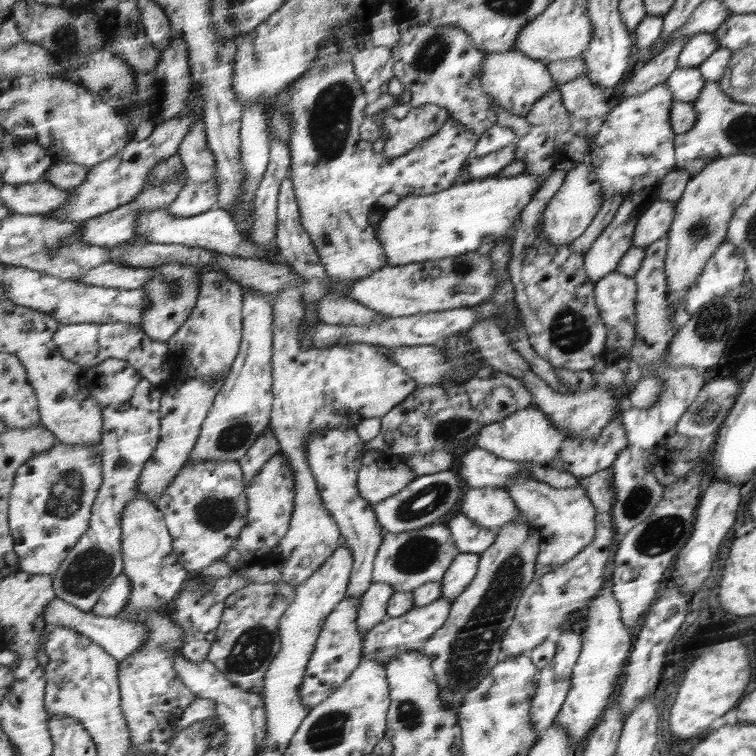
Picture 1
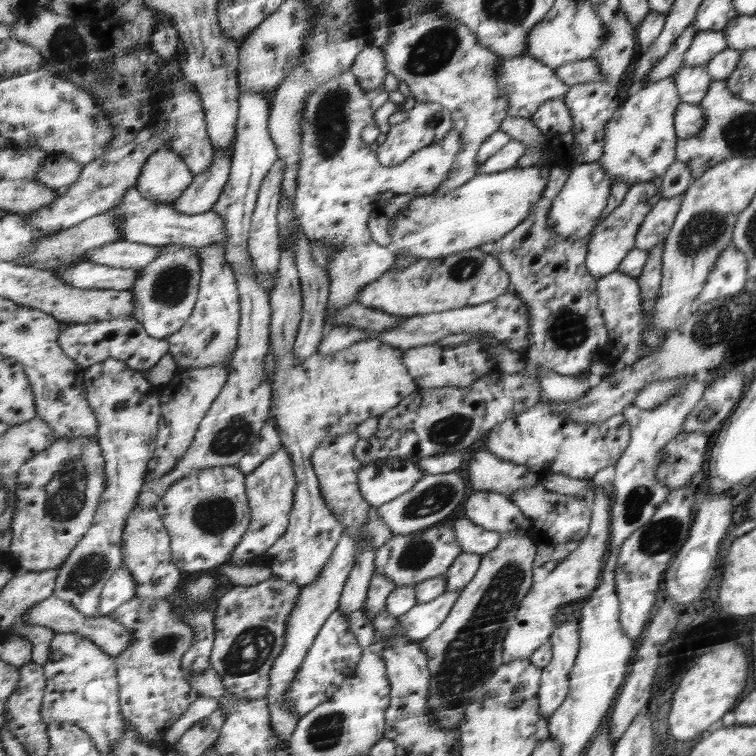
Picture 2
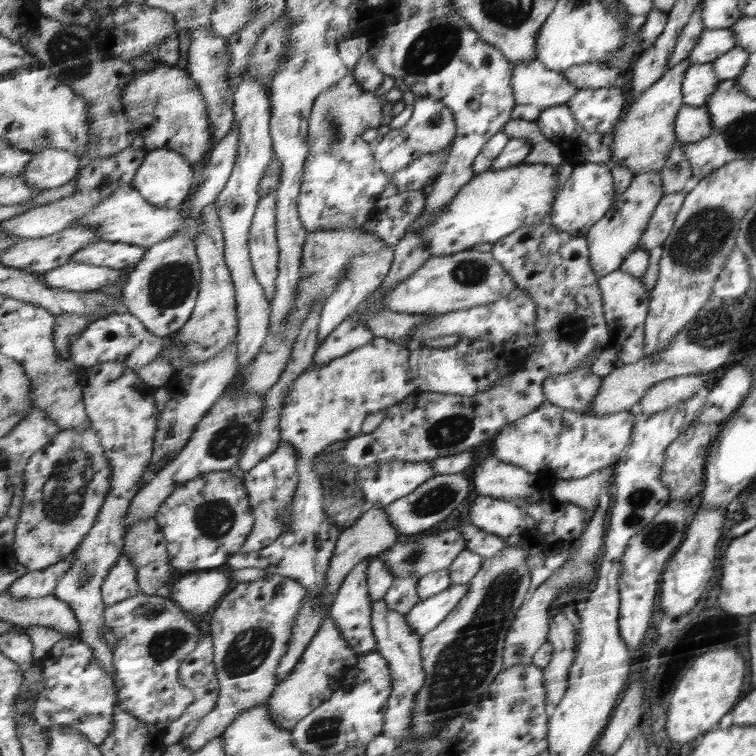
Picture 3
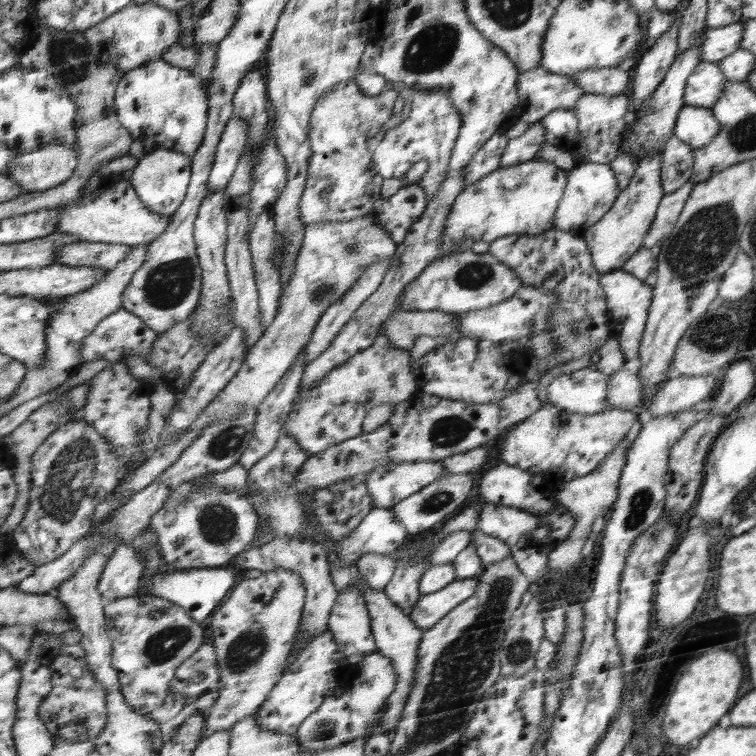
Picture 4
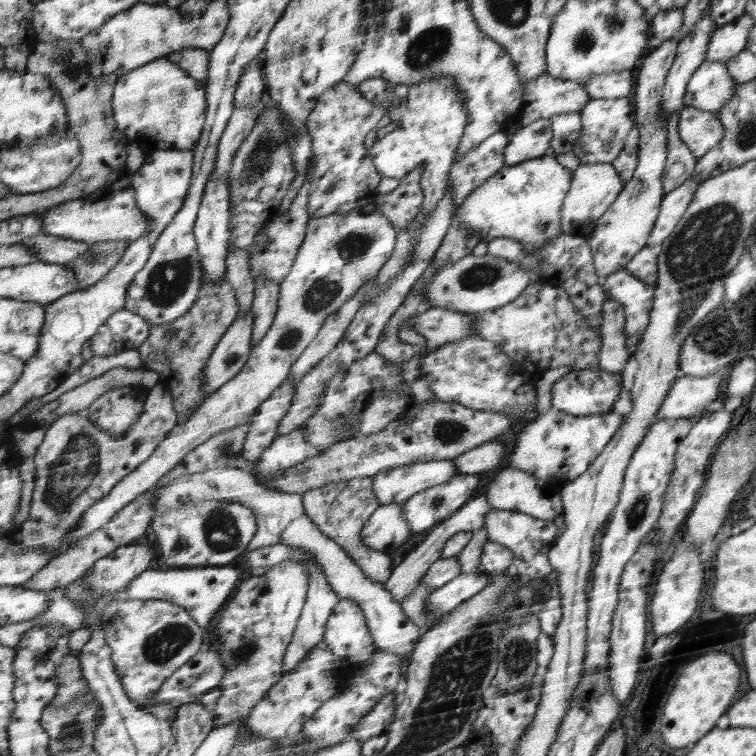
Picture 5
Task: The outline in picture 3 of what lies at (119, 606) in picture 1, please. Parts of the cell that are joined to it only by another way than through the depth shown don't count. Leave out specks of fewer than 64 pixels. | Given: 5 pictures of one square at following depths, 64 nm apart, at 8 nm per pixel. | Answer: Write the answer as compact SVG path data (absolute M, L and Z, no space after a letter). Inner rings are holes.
M124 550L119 565L111 570L111 576L103 586L103 597L108 609L119 602L142 594L139 570L132 564L131 556Z

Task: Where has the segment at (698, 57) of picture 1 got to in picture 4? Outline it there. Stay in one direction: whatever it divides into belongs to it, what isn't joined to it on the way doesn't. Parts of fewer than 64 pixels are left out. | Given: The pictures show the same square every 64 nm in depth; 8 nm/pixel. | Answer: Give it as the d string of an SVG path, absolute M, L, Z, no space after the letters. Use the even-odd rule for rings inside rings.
M745 18L725 27L706 29L700 47L701 62L718 63L740 49L745 27L744 21L746 21Z

